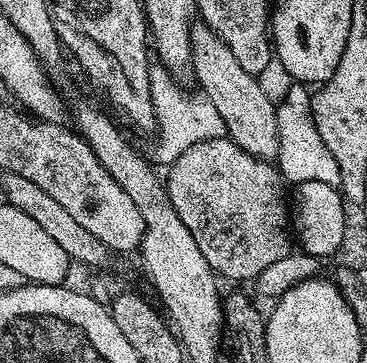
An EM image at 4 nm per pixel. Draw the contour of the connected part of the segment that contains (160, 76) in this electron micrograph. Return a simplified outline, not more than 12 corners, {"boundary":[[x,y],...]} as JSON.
{"boundary":[[151,69],[160,137],[151,159],[171,166],[190,146],[223,140],[222,114],[199,91]]}

